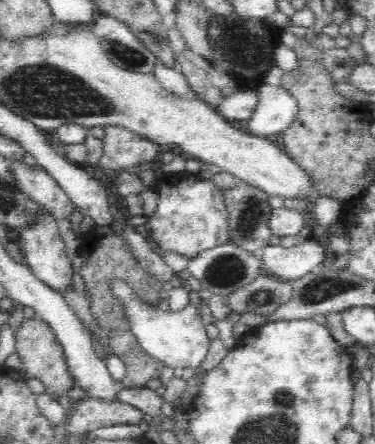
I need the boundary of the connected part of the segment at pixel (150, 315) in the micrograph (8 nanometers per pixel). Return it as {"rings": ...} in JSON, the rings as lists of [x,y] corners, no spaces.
{"rings":[[[117,279],[112,291],[124,304],[132,334],[150,358],[156,359],[165,367],[170,366],[174,369],[198,368],[205,360],[211,348],[210,338],[199,309],[192,302],[189,301],[185,308],[179,311],[163,312],[159,307],[149,307],[143,301],[137,299],[137,295],[129,289],[129,285],[125,281]]]}

